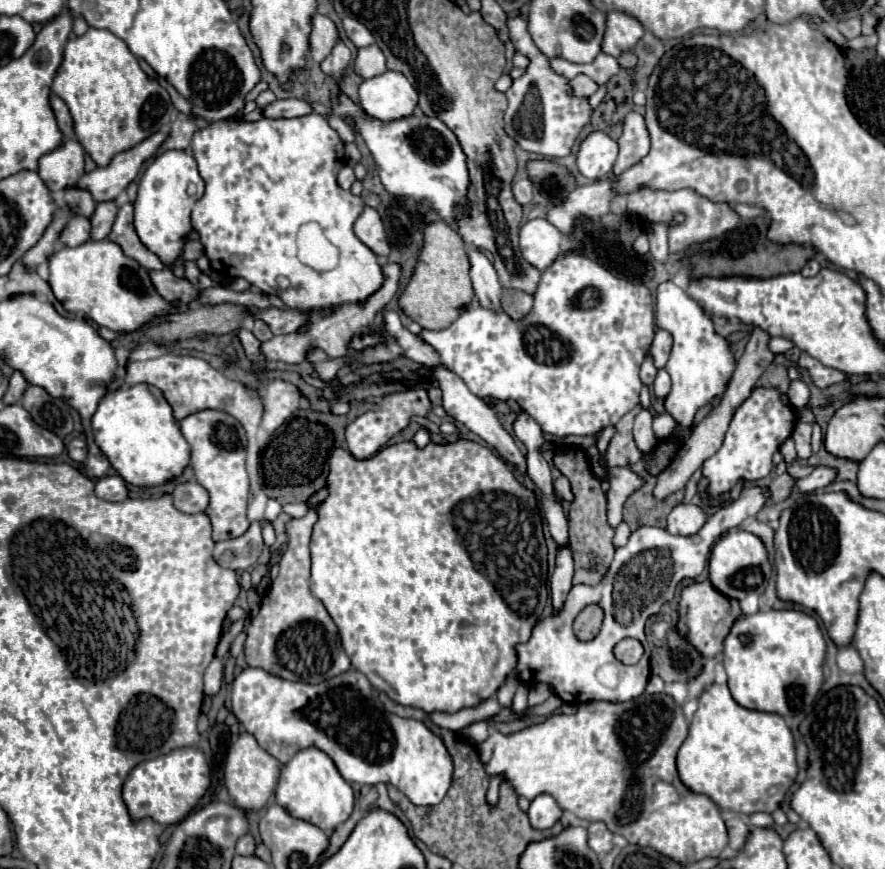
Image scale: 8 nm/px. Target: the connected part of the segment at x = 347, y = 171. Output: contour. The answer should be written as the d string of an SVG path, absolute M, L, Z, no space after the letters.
M344 165L344 167L342 167L342 171L338 173L338 185L340 185L342 189L350 189L354 181L356 181L356 177L354 177L354 171L352 171L352 167Z

